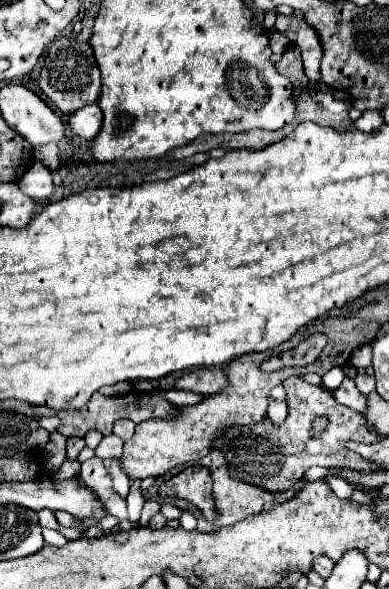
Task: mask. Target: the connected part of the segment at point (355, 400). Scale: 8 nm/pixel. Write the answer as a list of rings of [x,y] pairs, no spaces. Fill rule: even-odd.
[[[345,377],[343,383],[333,391],[333,397],[337,399],[337,403],[341,403],[345,407],[351,407],[351,409],[355,409],[359,413],[365,411],[367,397],[363,393],[359,393],[359,389],[353,383],[353,379],[349,379],[349,377]]]

